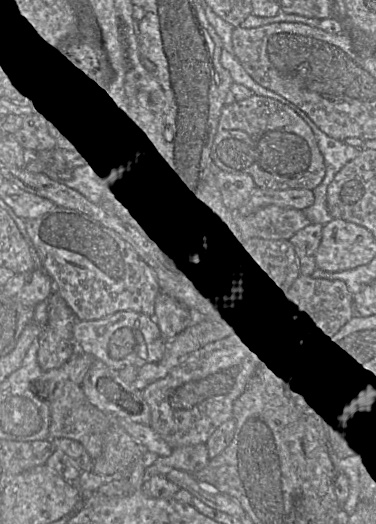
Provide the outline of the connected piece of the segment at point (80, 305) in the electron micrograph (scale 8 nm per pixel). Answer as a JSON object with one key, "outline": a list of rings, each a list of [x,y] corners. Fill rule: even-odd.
{"outline":[[[57,205],[41,217],[26,219],[26,228],[30,245],[37,252],[41,266],[52,278],[58,293],[66,300],[77,320],[92,319],[94,315],[110,314],[119,309],[154,316],[161,289],[157,272],[113,228],[85,212]]]}

